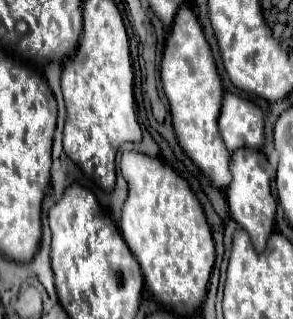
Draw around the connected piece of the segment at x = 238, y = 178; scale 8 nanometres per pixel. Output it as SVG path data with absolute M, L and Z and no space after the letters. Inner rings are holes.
M239 148L231 158L231 174L233 180L227 188L227 202L231 218L241 224L243 230L251 236L251 244L257 252L263 252L267 238L273 232L273 218L275 218L275 198L271 194L271 178L275 170L271 168L269 160L263 152L251 150L251 148Z

